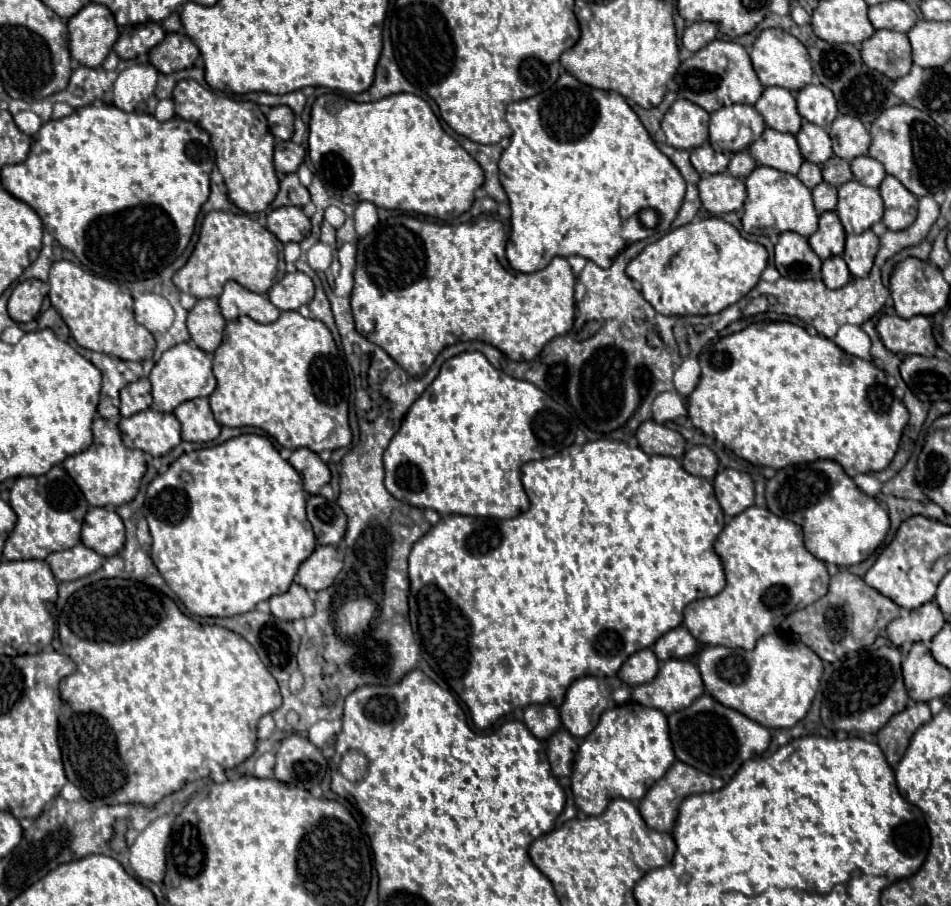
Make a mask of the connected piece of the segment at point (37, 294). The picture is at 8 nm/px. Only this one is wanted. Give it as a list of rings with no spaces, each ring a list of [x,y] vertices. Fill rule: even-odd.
[[[32,278],[32,280],[24,280],[20,282],[8,300],[8,314],[12,316],[12,320],[16,322],[30,322],[38,316],[40,306],[42,306],[42,282]]]

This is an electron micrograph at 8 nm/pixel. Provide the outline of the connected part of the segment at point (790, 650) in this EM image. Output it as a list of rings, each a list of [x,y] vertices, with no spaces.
[[[766,634],[756,642],[756,648],[752,652],[732,650],[726,646],[706,646],[698,654],[698,670],[706,692],[720,704],[742,712],[766,728],[790,728],[810,710],[822,676],[822,660],[802,642],[788,642],[778,634]]]

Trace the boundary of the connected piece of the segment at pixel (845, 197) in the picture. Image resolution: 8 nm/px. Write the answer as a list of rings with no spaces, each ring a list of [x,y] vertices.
[[[850,180],[838,188],[836,214],[848,234],[862,234],[882,220],[884,204],[876,188]]]

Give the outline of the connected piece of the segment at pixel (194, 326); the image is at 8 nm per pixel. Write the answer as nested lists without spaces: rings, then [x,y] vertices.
[[[216,298],[198,300],[196,306],[188,312],[186,326],[190,338],[198,348],[202,348],[204,352],[214,352],[222,342],[226,326],[226,320],[222,318],[218,308],[218,300]]]

